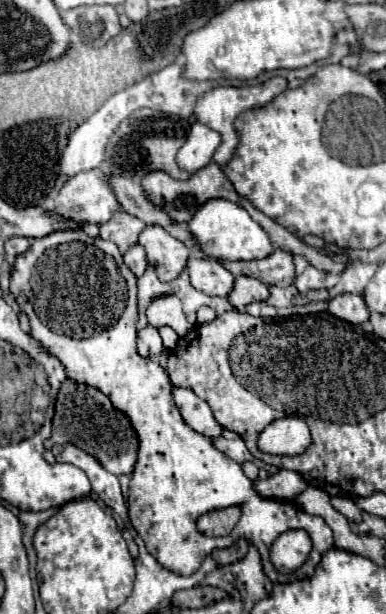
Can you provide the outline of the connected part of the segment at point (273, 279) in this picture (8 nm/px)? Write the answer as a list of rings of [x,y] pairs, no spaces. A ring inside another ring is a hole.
[[[276,249],[272,255],[258,259],[258,261],[232,261],[232,263],[224,263],[224,267],[230,273],[234,273],[234,277],[246,275],[246,277],[254,277],[266,285],[288,287],[294,281],[292,255],[282,249]]]

